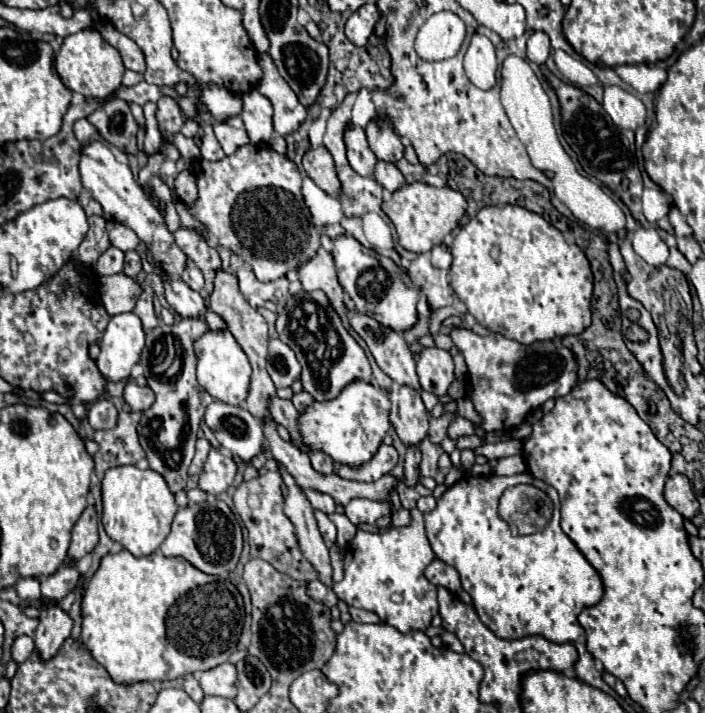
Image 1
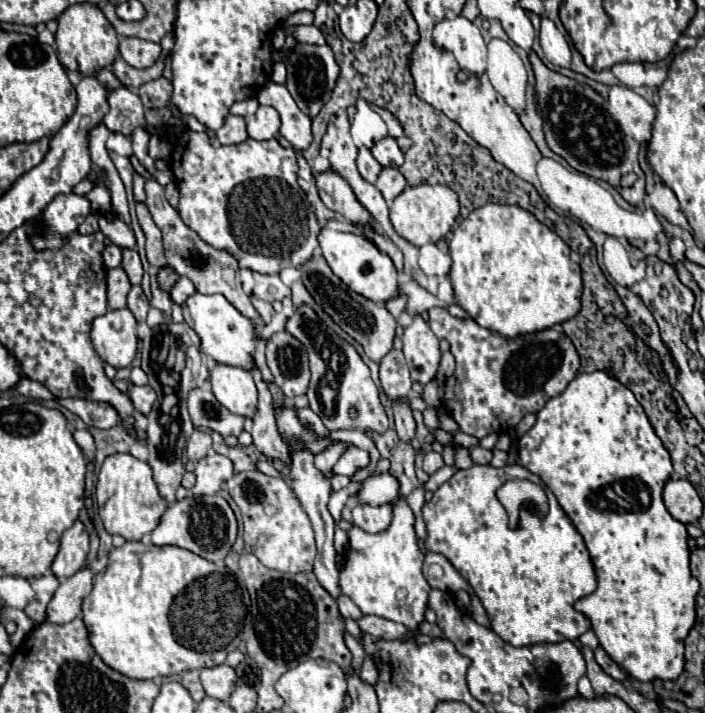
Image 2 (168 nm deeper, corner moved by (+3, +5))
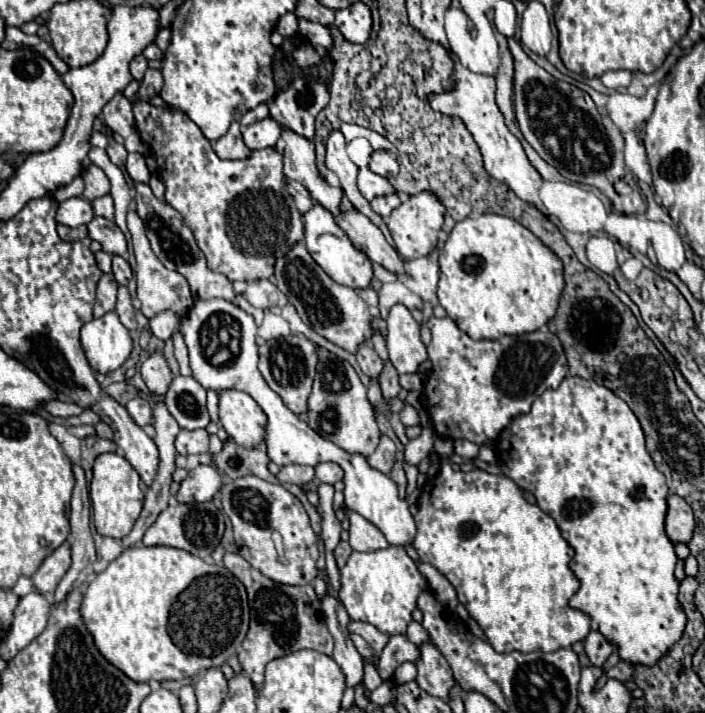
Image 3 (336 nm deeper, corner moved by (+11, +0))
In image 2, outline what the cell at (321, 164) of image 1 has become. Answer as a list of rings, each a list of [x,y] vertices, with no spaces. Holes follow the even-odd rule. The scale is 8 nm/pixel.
[[[323,171],[315,177],[315,181],[317,181],[319,197],[325,203],[325,207],[343,215],[351,223],[369,225],[371,219],[369,211],[365,211],[365,207],[355,199],[351,185],[339,173]]]

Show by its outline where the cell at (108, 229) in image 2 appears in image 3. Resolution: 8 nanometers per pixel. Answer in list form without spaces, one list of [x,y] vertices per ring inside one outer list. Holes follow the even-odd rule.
[[[95,216],[87,224],[87,228],[89,228],[89,238],[97,240],[103,246],[103,252],[117,254],[117,256],[123,256],[127,252],[125,236],[123,236],[123,232],[119,230],[119,226],[113,220]]]

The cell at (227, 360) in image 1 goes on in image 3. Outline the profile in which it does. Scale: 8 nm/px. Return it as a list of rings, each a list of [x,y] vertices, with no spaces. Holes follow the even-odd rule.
[[[245,392],[219,394],[219,420],[229,438],[243,448],[255,448],[265,440],[265,412]]]

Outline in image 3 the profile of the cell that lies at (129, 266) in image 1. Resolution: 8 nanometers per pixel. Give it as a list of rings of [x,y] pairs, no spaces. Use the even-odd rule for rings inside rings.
[[[113,256],[113,274],[115,274],[115,280],[117,280],[121,286],[127,286],[127,282],[129,282],[131,276],[133,276],[129,262],[123,260],[121,256]]]

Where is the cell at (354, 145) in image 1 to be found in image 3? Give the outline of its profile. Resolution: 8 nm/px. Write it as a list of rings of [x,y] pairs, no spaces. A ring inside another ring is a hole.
[[[369,168],[359,170],[359,190],[367,200],[373,200],[377,196],[389,196],[395,194],[395,188],[389,184],[387,178],[381,178],[379,174],[373,174]]]

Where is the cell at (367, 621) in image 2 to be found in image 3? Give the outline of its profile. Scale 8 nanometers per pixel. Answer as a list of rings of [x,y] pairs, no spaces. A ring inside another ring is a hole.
[[[391,636],[389,644],[381,652],[377,670],[383,680],[389,680],[399,664],[403,664],[403,662],[415,664],[419,656],[421,656],[421,652],[417,650],[417,646],[413,642],[407,640],[407,636]]]

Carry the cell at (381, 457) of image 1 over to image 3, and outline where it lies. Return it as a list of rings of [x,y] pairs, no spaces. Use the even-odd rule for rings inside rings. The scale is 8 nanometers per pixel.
[[[321,462],[315,466],[315,478],[325,484],[335,484],[343,480],[343,470],[335,462]]]

